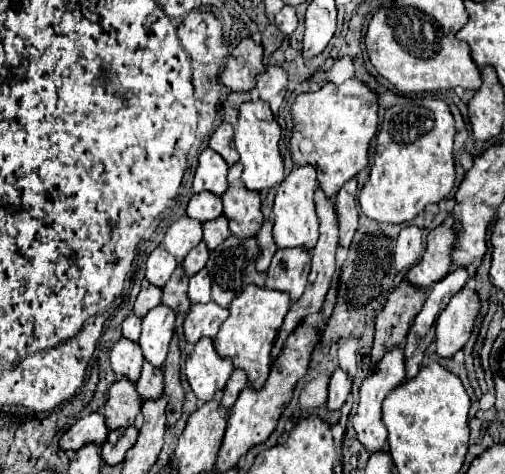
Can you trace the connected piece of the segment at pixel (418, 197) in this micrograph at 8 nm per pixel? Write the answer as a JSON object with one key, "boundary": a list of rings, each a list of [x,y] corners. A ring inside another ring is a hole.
{"boundary":[[[400,95],[396,103],[386,109],[384,119],[380,123],[380,131],[376,135],[376,151],[374,151],[374,165],[368,177],[368,183],[358,195],[358,203],[364,215],[380,223],[404,223],[412,221],[418,213],[424,211],[430,203],[440,203],[448,197],[456,181],[456,163],[454,163],[454,119],[448,105],[442,99],[426,99],[426,97],[412,97]]]}

